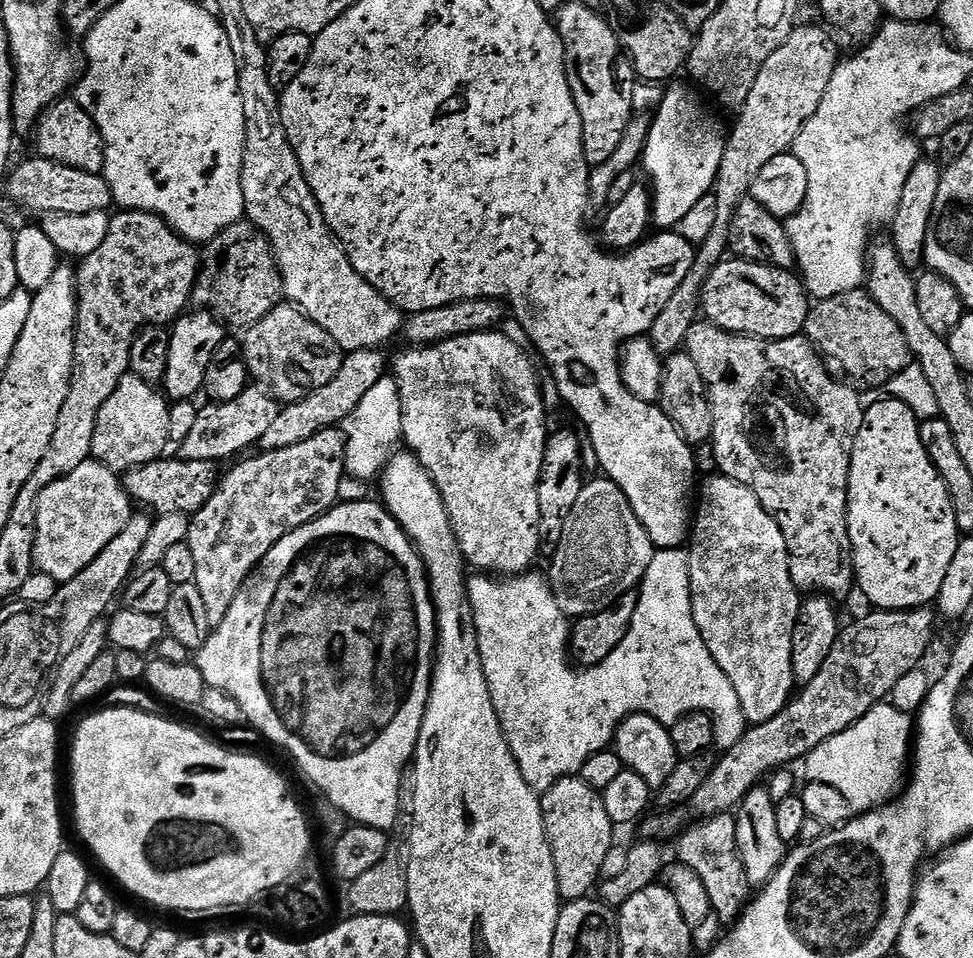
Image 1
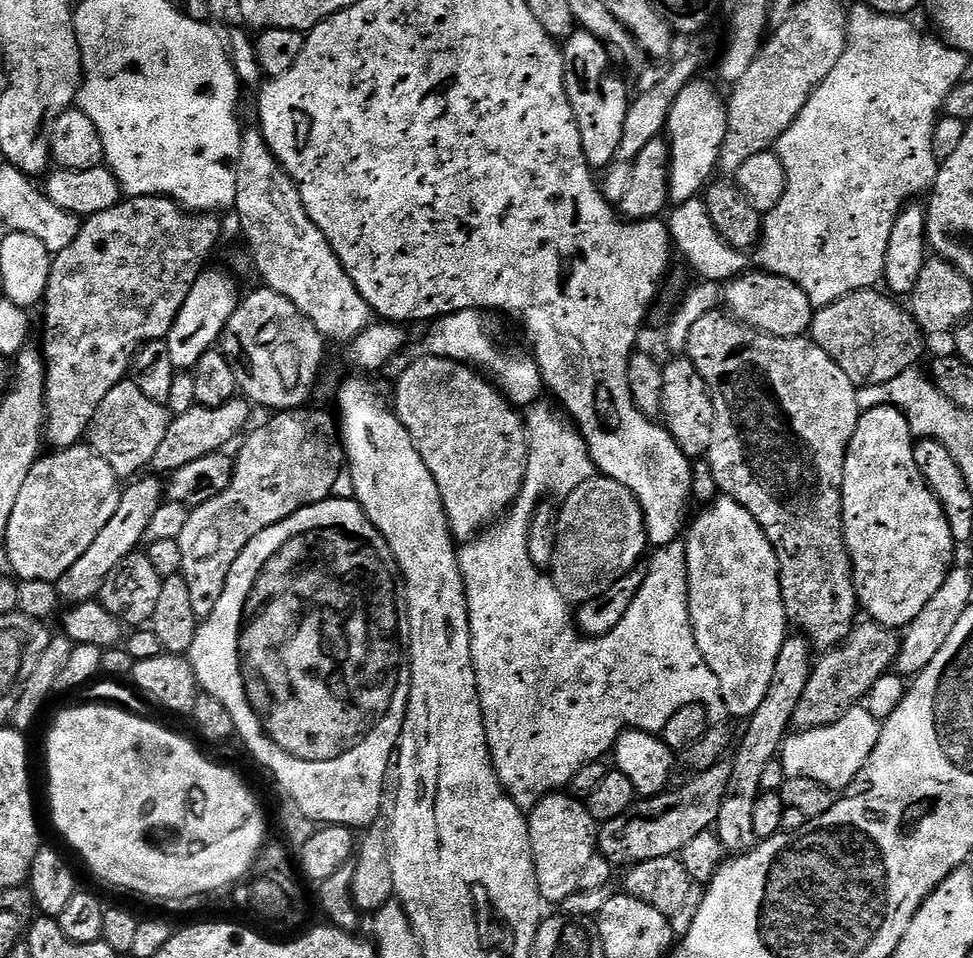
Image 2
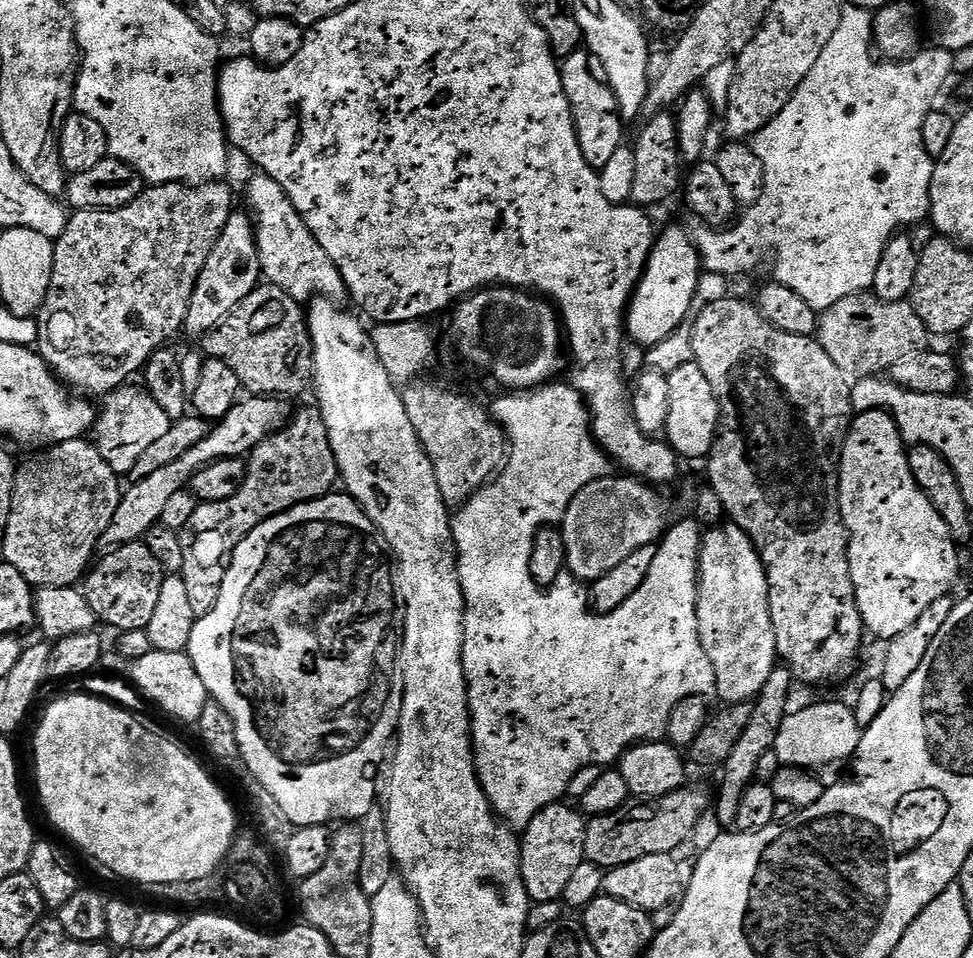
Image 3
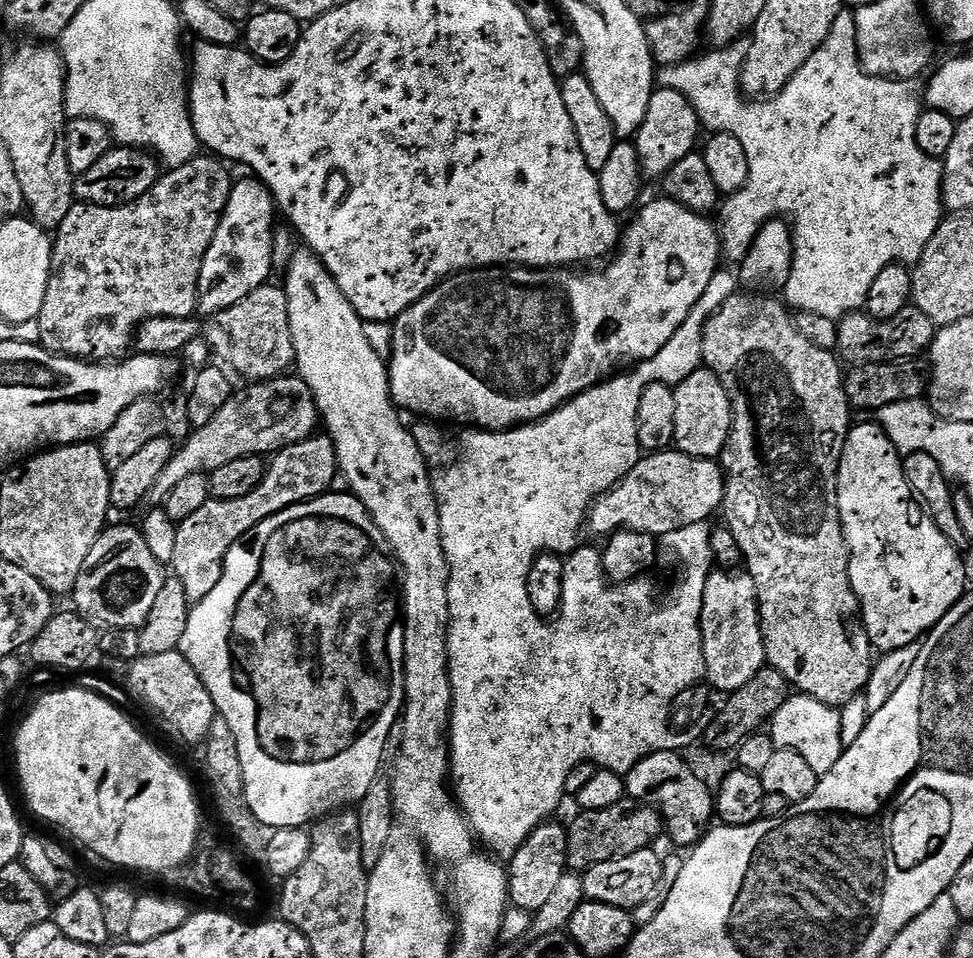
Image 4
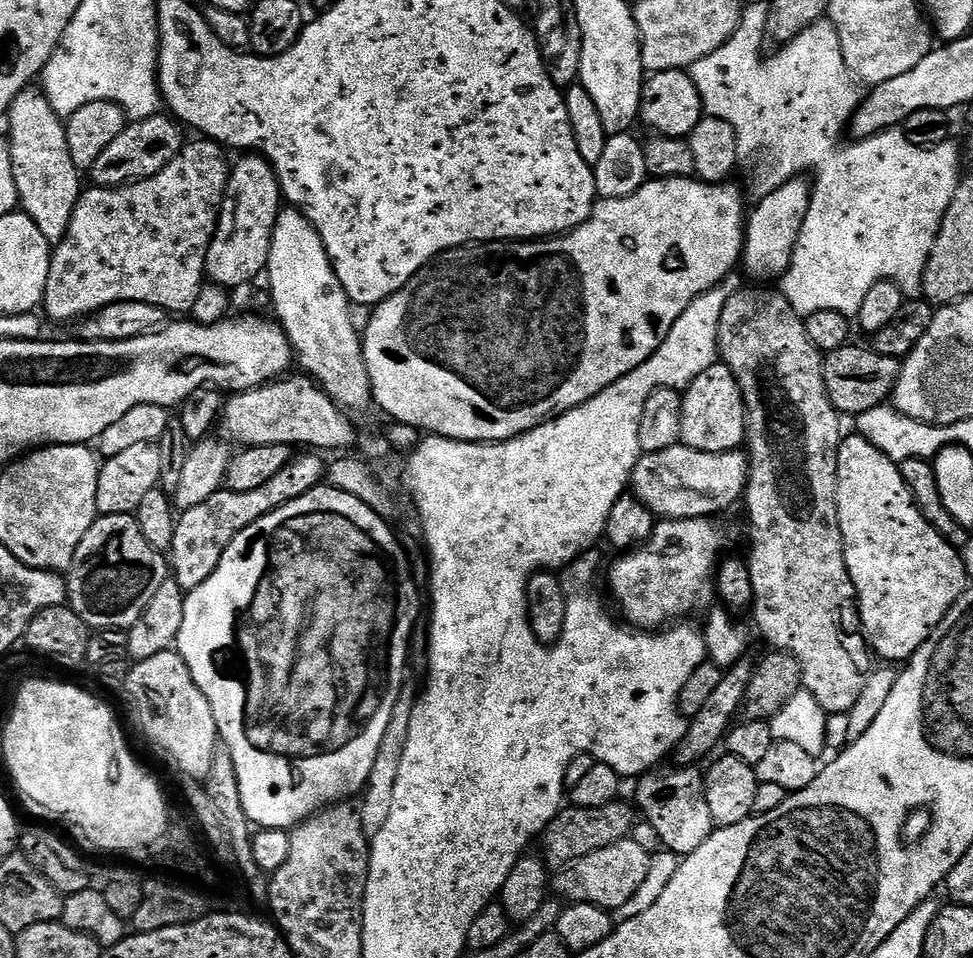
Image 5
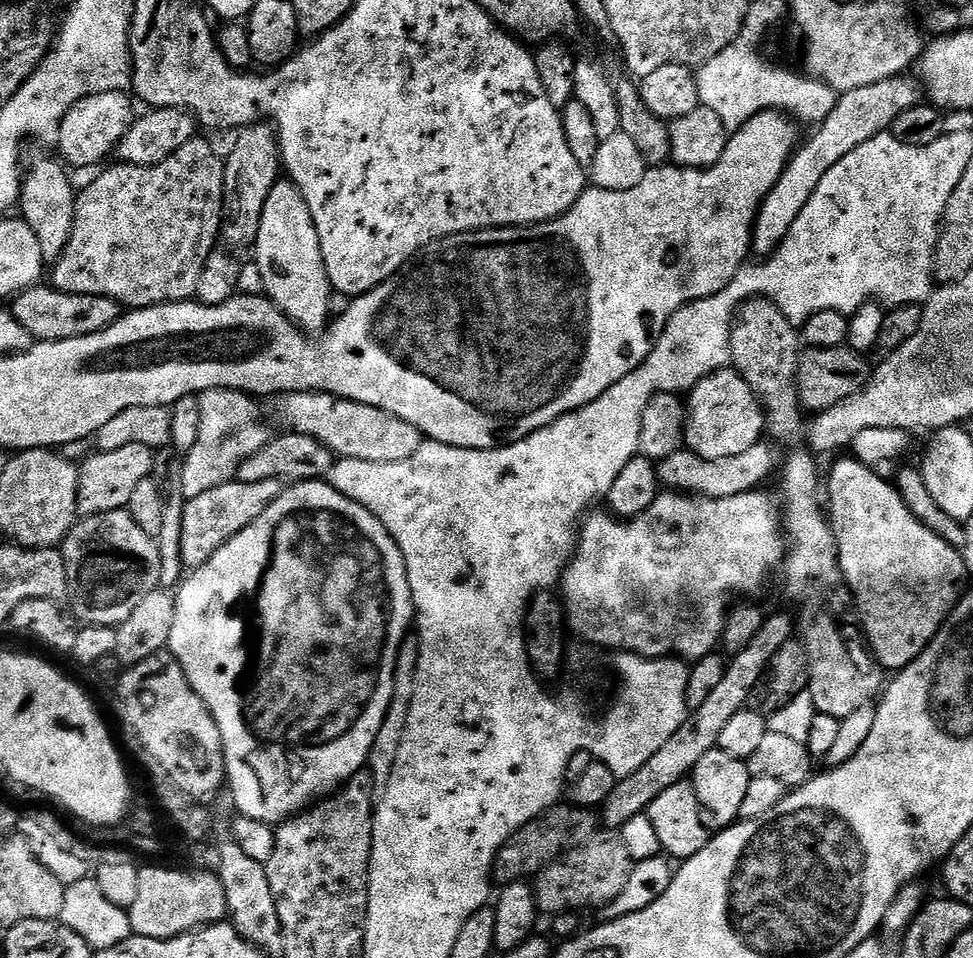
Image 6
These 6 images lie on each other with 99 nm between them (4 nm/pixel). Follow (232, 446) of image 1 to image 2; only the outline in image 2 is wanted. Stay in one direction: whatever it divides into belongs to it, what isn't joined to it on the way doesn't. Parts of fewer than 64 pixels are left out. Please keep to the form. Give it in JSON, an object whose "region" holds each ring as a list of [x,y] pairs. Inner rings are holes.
{"region":[[[237,398],[224,404],[221,408],[194,407],[185,409],[169,423],[166,438],[158,446],[157,453],[151,459],[149,467],[151,471],[171,474],[197,461],[198,458],[206,457],[210,453],[223,451],[228,444],[242,433],[249,420],[251,403],[242,398]]]}

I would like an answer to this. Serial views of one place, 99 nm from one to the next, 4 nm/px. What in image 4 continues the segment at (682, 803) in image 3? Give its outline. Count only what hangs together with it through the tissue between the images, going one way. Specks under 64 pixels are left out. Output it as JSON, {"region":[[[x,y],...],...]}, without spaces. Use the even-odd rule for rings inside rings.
{"region":[[[631,798],[618,802],[606,810],[580,812],[568,830],[568,868],[583,870],[598,862],[610,862],[614,858],[626,858],[626,854],[638,854],[638,850],[651,848],[665,831],[660,813],[650,806],[638,804]]]}

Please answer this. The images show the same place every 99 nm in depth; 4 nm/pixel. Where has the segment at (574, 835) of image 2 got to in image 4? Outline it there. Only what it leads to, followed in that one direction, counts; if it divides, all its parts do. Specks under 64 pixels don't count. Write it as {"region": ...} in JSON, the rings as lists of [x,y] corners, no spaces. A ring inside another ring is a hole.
{"region":[[[562,823],[539,824],[522,842],[520,849],[510,857],[507,865],[508,899],[511,907],[535,914],[554,894],[557,883],[568,868],[568,830]]]}

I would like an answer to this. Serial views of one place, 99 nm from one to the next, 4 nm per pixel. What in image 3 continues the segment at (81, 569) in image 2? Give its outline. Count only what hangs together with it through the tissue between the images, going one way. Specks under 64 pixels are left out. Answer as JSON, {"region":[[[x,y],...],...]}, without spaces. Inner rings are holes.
{"region":[[[253,395],[248,399],[252,400],[244,398],[236,403],[215,426],[209,427],[205,437],[197,445],[191,446],[190,450],[182,454],[180,458],[163,466],[149,477],[135,481],[132,484],[133,488],[129,492],[127,489],[121,495],[118,510],[114,510],[114,518],[110,518],[110,526],[106,526],[106,534],[103,538],[105,545],[115,546],[140,540],[155,524],[160,523],[160,515],[162,510],[166,510],[167,500],[173,494],[183,492],[191,485],[193,474],[215,460],[235,456],[244,458],[255,453],[265,443],[263,440],[267,436],[268,439],[275,437],[276,433],[288,423],[294,412],[294,408],[288,405],[291,403],[279,396]]]}

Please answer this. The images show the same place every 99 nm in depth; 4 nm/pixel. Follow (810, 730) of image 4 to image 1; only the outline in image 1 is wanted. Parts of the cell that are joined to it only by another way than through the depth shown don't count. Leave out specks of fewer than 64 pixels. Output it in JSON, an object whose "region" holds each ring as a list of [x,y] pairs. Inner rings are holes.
{"region":[[[891,703],[874,705],[849,729],[827,738],[826,742],[806,753],[802,759],[803,779],[810,784],[833,788],[856,814],[871,812],[872,809],[889,803],[901,787],[900,774],[904,768],[904,755],[907,752],[909,755],[910,752],[908,720],[909,717],[893,708]]]}

